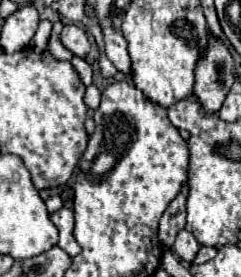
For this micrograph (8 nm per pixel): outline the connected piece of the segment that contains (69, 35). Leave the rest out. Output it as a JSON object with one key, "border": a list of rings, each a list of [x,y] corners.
{"border":[[[65,25],[63,33],[61,33],[61,41],[77,57],[87,57],[87,53],[91,51],[91,43],[89,43],[89,37],[87,37],[87,31],[77,27],[77,25]]]}

